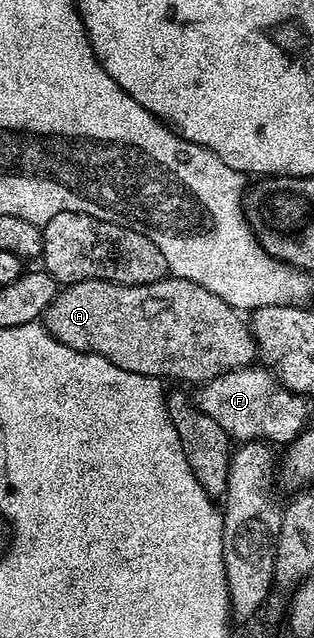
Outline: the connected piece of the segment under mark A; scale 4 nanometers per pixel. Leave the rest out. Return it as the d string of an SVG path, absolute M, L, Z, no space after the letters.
M166 277L159 281L155 281L151 285L119 285L118 283L99 281L98 279L70 283L62 286L60 290L58 290L57 296L51 301L51 305L44 313L43 322L46 329L48 329L59 342L63 345L67 345L71 349L82 351L88 355L98 355L107 361L111 361L115 365L119 365L119 369L127 369L131 373L143 373L147 377L155 377L162 381L178 379L178 381L181 382L178 384L181 385L189 385L185 383L193 383L192 385L206 383L228 371L234 371L240 367L248 367L258 358L257 343L253 339L252 333L249 331L249 324L246 316L242 314L242 312L234 309L231 305L227 305L227 301L223 301L223 297L215 297L215 293L203 289L203 285L195 285L195 281L187 281L186 279Z

